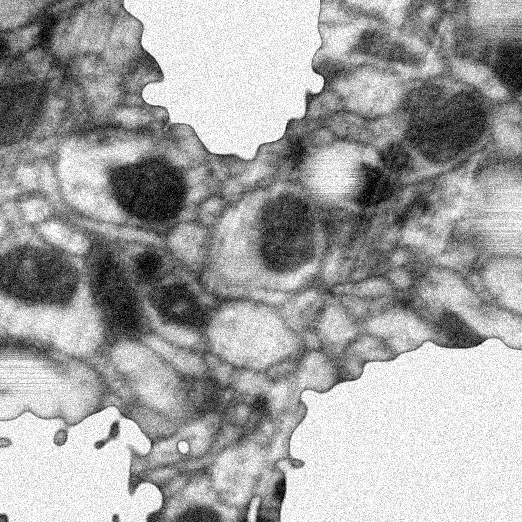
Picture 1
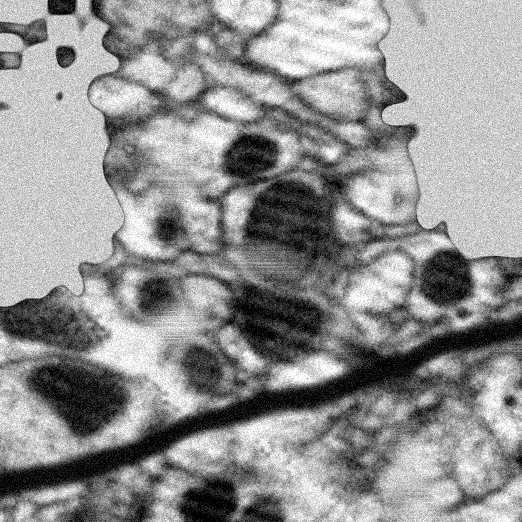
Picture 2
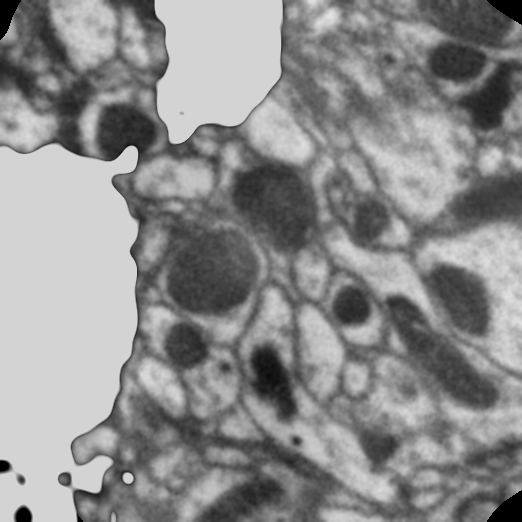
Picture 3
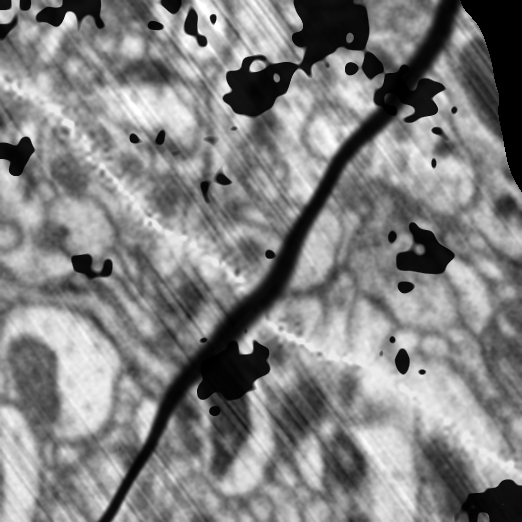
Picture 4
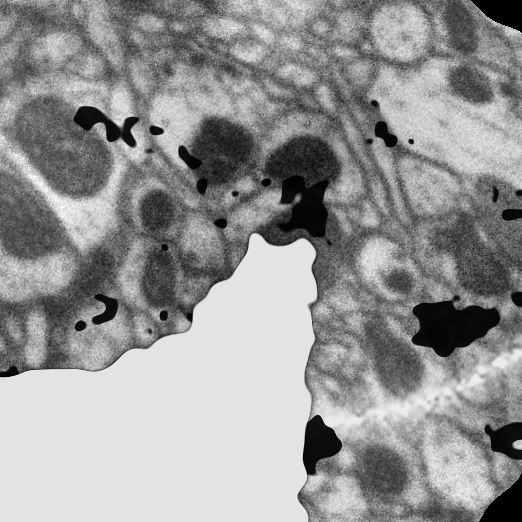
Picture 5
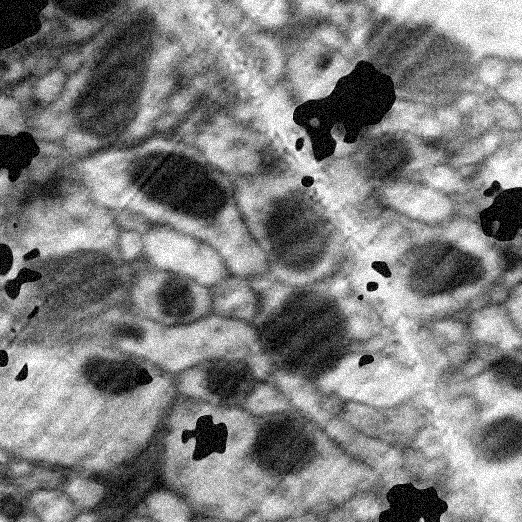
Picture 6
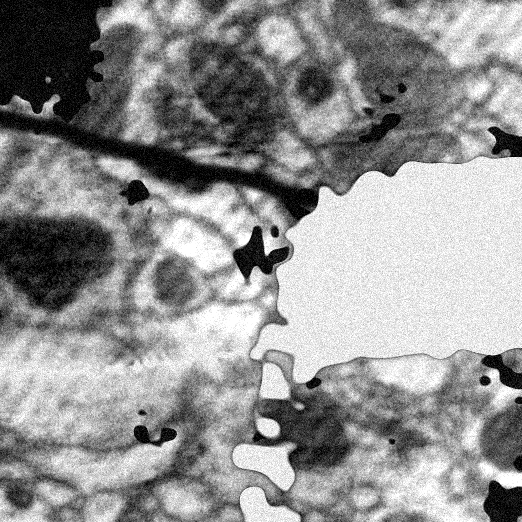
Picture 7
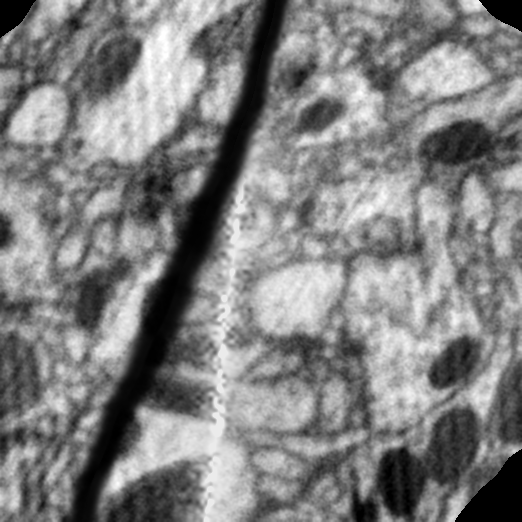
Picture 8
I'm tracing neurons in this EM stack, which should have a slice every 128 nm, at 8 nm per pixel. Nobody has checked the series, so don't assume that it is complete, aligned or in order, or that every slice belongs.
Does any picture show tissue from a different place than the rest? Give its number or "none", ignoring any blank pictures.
none

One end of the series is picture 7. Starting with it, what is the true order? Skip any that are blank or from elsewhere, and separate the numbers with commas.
7, 6, 3, 2, 5, 8, 1, 4

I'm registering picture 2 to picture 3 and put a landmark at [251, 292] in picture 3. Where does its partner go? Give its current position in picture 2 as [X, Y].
[246, 243]

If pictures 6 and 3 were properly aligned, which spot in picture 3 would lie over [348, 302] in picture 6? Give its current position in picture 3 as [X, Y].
[223, 183]

